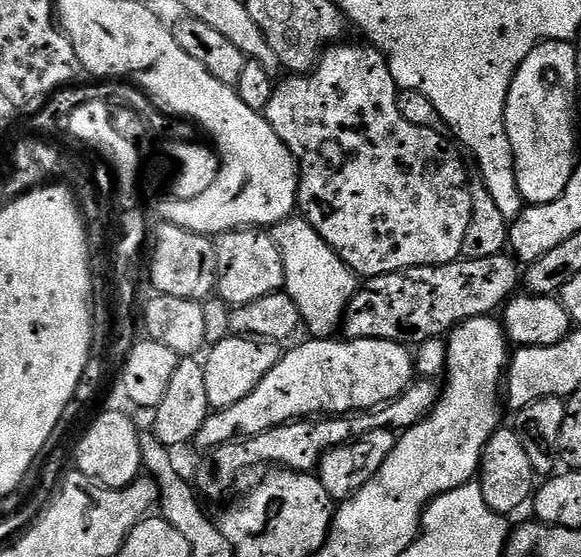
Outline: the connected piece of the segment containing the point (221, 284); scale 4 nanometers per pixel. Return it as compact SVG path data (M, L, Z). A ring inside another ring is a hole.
M259 228L231 230L228 234L218 235L214 244L219 265L217 296L228 306L234 308L253 304L253 300L261 300L261 296L284 289L285 264L270 233Z

